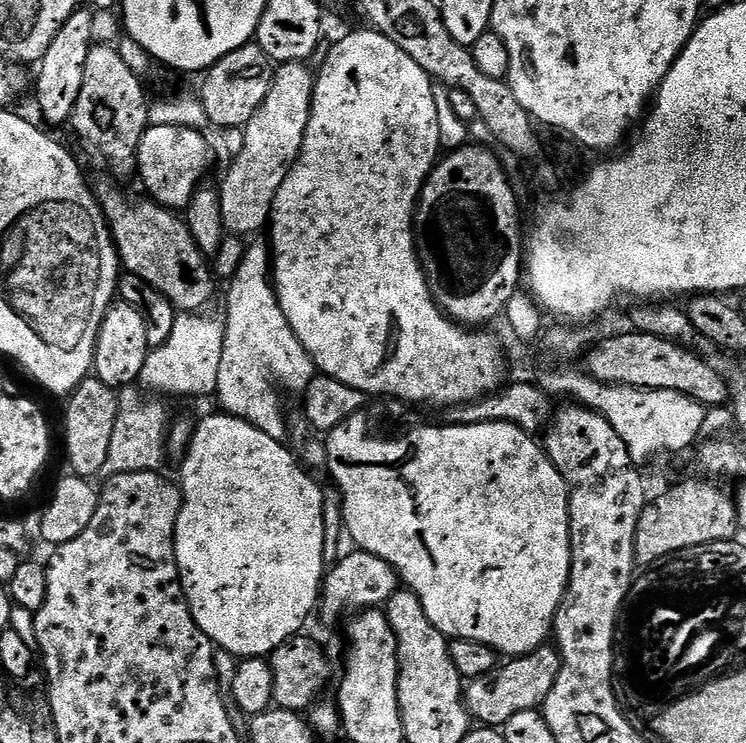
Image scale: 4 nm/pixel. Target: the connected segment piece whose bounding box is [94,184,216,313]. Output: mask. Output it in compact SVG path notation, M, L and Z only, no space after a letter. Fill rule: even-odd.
M112 184L95 185L94 191L112 232L123 271L138 274L138 278L150 282L154 290L158 290L175 306L177 313L207 309L204 307L211 302L216 284L208 269L209 261L188 229L187 219L173 209L163 208L151 198L131 200L122 189Z

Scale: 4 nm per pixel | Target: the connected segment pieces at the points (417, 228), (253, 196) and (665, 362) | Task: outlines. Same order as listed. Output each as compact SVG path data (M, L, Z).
M469 142L462 148L453 148L433 168L424 182L424 188L420 191L420 203L416 206L414 217L414 231L416 234L416 250L420 253L420 264L424 267L424 277L428 283L430 294L436 299L445 316L449 320L455 320L461 326L488 326L488 323L505 311L510 298L522 288L522 269L526 264L526 232L520 229L521 201L516 198L514 190L500 164L500 156L492 153L488 148L479 148L475 142Z
M304 62L279 65L273 71L270 90L262 106L254 110L254 118L250 118L250 122L243 127L242 154L227 165L225 172L228 173L218 184L222 218L229 233L248 236L271 221L272 203L302 150L306 126L310 122L314 72L308 67Z
M627 330L621 336L612 336L601 344L593 343L587 349L588 368L587 375L593 376L595 380L601 380L604 384L624 384L628 388L649 388L650 390L670 390L683 396L691 396L699 404L711 406L720 404L729 399L730 384L727 384L725 373L714 370L703 358L697 356L690 348L683 348L674 342L666 342L662 338L654 338L645 332Z

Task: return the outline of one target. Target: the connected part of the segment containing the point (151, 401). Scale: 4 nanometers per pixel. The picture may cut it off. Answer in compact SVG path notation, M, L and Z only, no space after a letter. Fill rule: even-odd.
M136 386L119 389L118 395L120 413L118 422L114 422L110 451L106 454L106 466L102 466L100 476L107 478L131 472L155 472L161 467L159 464L164 460L166 437L170 431L168 408L164 405L167 403Z

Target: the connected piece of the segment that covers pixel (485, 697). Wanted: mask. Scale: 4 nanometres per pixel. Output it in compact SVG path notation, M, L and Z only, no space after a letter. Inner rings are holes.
M555 647L536 648L530 654L509 659L505 666L497 666L490 674L477 680L467 681L464 688L464 705L468 708L469 717L480 726L502 726L514 718L514 714L535 712L543 705L544 699L554 690L554 682L558 682L560 669L560 653Z

